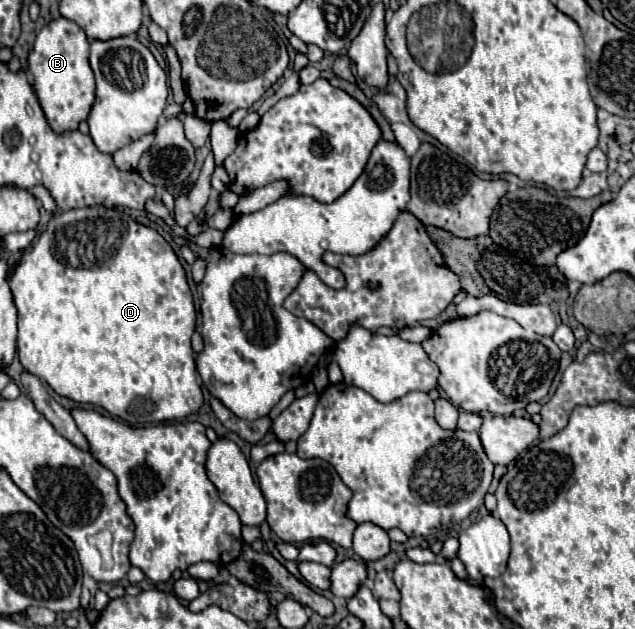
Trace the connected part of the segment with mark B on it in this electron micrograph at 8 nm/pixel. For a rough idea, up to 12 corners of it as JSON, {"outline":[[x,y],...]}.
{"outline":[[66,18],[28,54],[54,132],[78,128],[94,102],[88,38]]}

